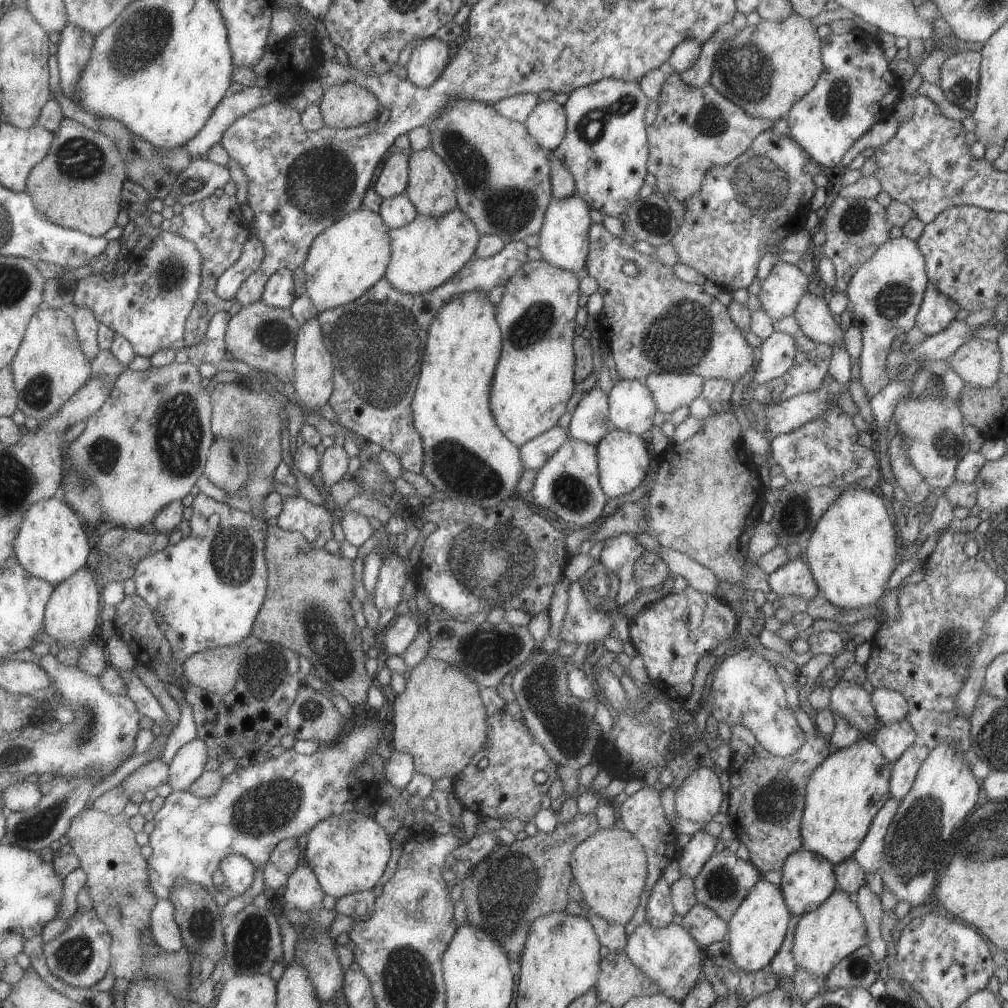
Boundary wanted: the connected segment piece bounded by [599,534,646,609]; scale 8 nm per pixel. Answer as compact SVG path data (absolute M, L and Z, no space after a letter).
M620 534L605 539L606 544L600 555L600 562L620 579L621 592L616 594L618 609L636 599L642 592L634 578L634 561L646 552L646 548L636 541L637 535Z

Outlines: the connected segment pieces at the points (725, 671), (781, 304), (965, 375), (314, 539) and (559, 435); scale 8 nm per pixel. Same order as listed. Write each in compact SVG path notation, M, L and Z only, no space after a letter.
M740 646L722 658L716 665L711 692L714 695L714 718L734 725L748 727L757 741L770 754L786 758L807 741L807 734L796 721L794 711L788 708L784 683L774 665L750 648Z
M778 260L761 284L762 289L758 295L761 306L772 320L778 320L793 314L810 280L797 265Z
M972 338L947 360L964 382L990 388L999 379L1001 354L999 344L991 339Z
M290 495L283 497L283 509L277 516L277 525L285 531L301 532L311 543L322 549L326 542L333 538L332 516L324 505L319 505L308 501L303 495Z
M552 427L520 447L520 458L525 470L538 470L568 438L568 428Z

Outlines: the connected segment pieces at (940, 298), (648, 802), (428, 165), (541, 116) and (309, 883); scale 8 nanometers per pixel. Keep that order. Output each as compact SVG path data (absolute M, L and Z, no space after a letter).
M930 283L926 287L915 324L929 337L942 332L960 315L959 304L954 299L948 298L948 295L943 295L934 283Z
M651 779L636 793L628 796L617 810L617 817L622 819L626 830L633 834L644 847L647 856L647 881L641 894L641 901L632 917L625 926L628 935L647 920L647 902L653 886L662 878L664 867L674 859L678 859L681 849L677 843L676 830L672 825L660 801L660 789L656 788Z
M431 148L412 151L409 156L409 181L405 190L419 214L431 217L446 215L457 203L457 184L452 171Z
M555 99L551 101L543 101L538 103L538 106L527 116L525 120L526 128L530 133L530 136L535 138L535 141L542 147L547 149L552 149L560 146L560 143L564 140L566 136L567 129L567 112L564 105L560 105Z
M298 866L288 877L280 896L281 900L292 908L316 913L322 908L325 892L309 866Z

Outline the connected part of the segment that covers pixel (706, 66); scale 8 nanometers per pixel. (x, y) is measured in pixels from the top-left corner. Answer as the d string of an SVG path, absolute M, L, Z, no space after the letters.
M708 40L701 46L701 53L698 60L684 72L679 73L682 82L690 88L702 88L709 82L713 71L715 58L720 52L720 43L722 41Z

